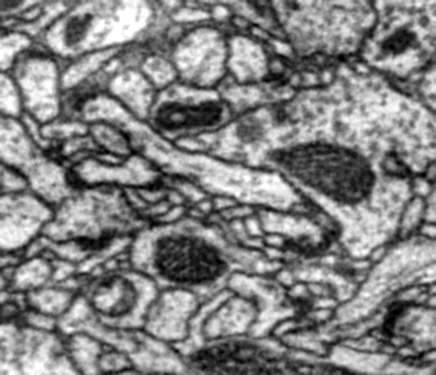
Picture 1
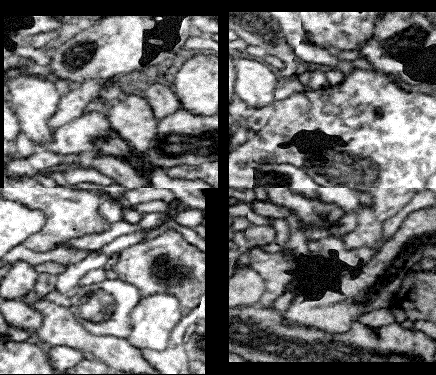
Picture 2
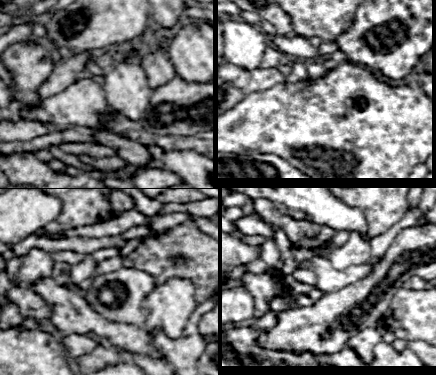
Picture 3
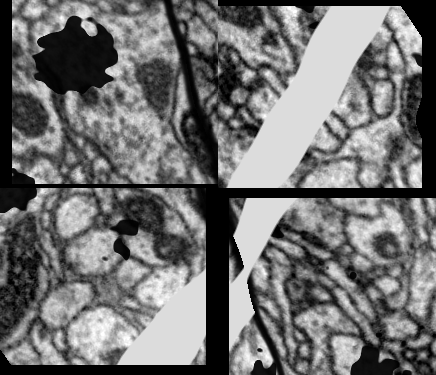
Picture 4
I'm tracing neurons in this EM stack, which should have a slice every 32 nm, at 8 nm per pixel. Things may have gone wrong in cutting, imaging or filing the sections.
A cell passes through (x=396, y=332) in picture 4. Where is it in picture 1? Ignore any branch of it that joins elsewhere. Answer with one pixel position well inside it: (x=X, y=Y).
(x=35, y=274)

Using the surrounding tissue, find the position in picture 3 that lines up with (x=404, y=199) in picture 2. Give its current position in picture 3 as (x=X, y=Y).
(x=394, y=218)

